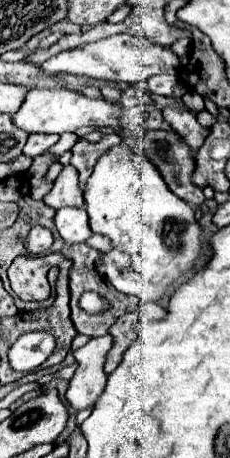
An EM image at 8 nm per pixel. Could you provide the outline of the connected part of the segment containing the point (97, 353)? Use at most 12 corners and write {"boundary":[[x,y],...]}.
{"boundary":[[112,336],[92,338],[74,350],[80,366],[66,400],[92,408],[106,384],[104,356]]}

